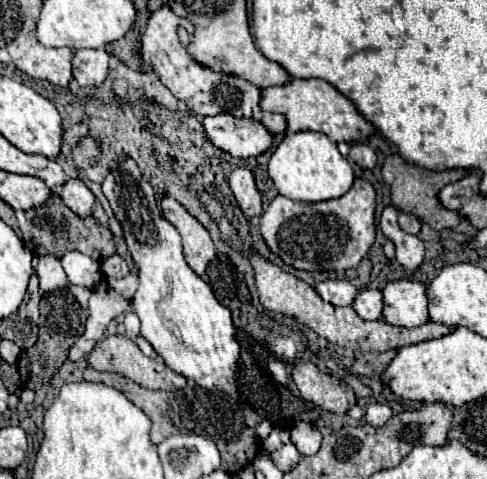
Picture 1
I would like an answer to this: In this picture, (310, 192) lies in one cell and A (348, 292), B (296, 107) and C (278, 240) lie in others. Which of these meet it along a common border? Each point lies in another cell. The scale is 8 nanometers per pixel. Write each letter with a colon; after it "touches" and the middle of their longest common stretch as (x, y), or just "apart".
A: apart
B: touches (317, 131)
C: touches (319, 200)

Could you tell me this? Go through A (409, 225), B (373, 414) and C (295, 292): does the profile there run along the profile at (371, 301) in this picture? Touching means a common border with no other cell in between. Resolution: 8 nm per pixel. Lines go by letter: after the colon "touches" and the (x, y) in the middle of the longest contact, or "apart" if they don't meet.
A: apart
B: apart
C: touches (362, 318)

